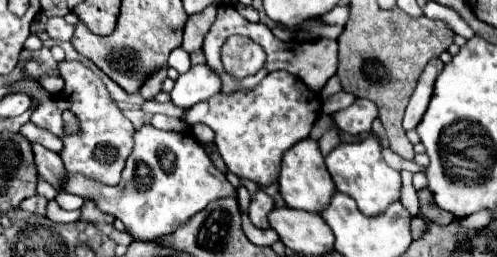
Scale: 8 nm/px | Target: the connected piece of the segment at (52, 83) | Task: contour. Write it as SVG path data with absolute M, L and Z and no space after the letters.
M42 75L38 81L46 91L50 91L54 95L58 95L58 91L62 91L62 87L64 87L64 81L58 75Z

